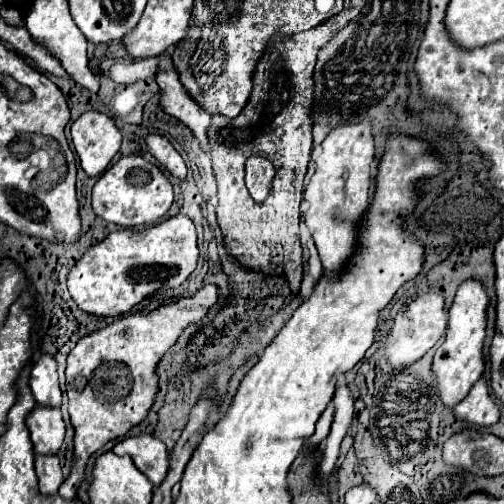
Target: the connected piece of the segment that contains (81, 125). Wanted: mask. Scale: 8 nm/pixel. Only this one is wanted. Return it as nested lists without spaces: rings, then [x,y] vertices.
[[[85,112],[71,126],[71,138],[87,176],[101,176],[121,148],[121,134],[111,116]]]

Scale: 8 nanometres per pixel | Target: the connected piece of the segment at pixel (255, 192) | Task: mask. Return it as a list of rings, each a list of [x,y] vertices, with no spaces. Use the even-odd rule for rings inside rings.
[[[251,158],[245,164],[245,182],[255,202],[263,202],[271,188],[273,178],[273,164],[265,158]]]

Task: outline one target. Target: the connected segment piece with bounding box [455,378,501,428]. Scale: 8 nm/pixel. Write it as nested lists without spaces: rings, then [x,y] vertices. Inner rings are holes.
[[[481,378],[469,394],[455,406],[455,418],[461,422],[467,422],[471,426],[493,426],[499,420],[499,408],[489,396],[489,388],[485,378]]]

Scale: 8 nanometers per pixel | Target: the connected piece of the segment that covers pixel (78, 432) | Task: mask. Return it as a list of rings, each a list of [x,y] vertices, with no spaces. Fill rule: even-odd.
[[[205,284],[191,298],[181,298],[149,314],[137,312],[123,316],[107,328],[81,338],[77,346],[69,352],[65,374],[69,416],[75,428],[75,460],[71,476],[65,478],[59,488],[61,498],[77,498],[77,490],[85,480],[85,468],[91,454],[101,450],[107,442],[123,438],[133,426],[141,424],[147,418],[159,390],[159,360],[175,348],[177,338],[189,324],[201,322],[207,316],[213,304],[217,304],[217,292],[219,288],[215,284]],[[105,392],[109,392],[109,396],[105,396]]]

